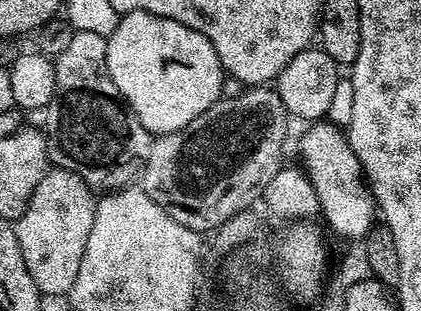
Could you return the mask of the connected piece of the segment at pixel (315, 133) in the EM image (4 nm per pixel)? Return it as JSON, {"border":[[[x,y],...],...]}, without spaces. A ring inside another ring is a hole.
{"border":[[[315,122],[306,129],[304,138],[301,140],[301,146],[297,149],[299,156],[298,163],[303,171],[307,173],[316,190],[318,211],[323,216],[323,220],[339,236],[348,236],[351,242],[358,241],[360,238],[368,235],[372,231],[371,223],[376,223],[377,209],[375,199],[371,197],[371,189],[367,187],[367,181],[363,175],[363,167],[353,154],[351,143],[347,141],[344,129],[331,122]]]}

